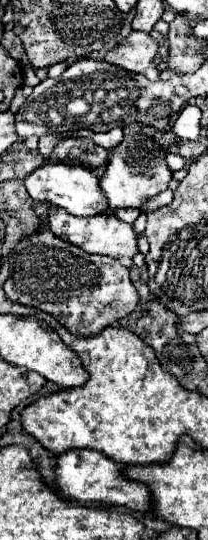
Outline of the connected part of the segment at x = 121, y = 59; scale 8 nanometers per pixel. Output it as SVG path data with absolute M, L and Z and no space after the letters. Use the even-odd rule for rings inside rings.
M131 31L131 35L111 49L105 55L105 61L123 67L125 71L143 73L149 81L157 81L161 71L155 65L155 57L159 55L159 39L155 39L151 33Z

